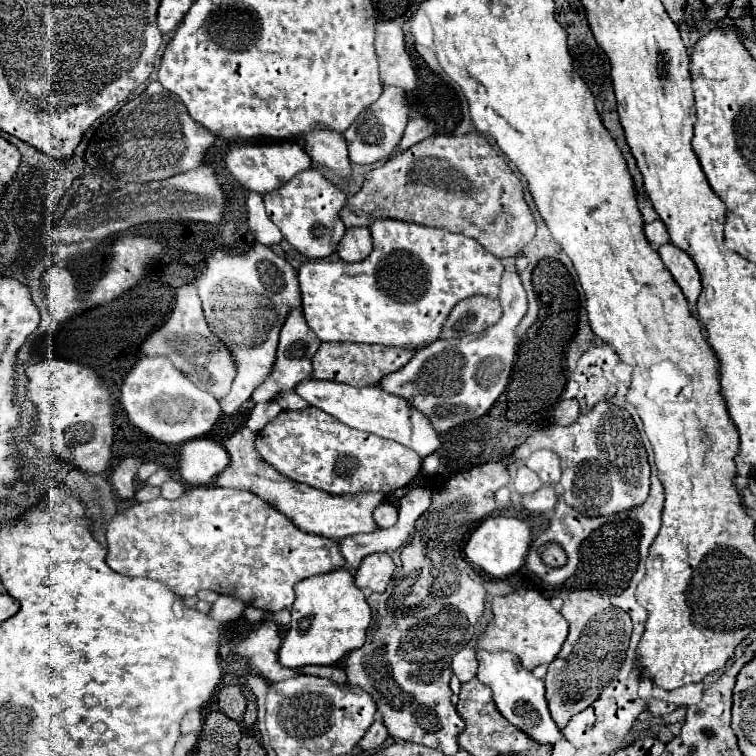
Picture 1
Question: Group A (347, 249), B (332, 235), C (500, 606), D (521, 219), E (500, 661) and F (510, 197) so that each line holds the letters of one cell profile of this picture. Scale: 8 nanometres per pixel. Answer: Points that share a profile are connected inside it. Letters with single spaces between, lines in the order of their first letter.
A
B
C
D F
E

